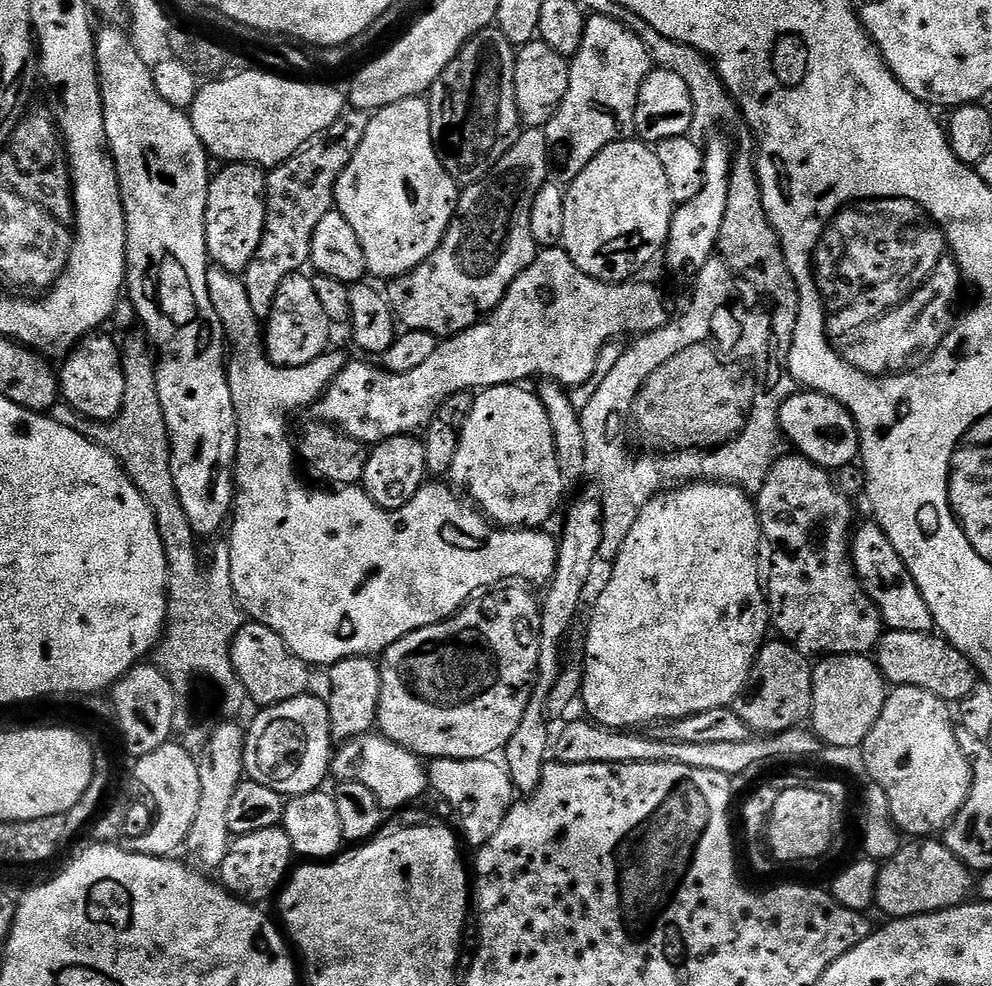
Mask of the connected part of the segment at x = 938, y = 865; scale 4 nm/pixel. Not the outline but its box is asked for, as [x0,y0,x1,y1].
[874,838,974,920]

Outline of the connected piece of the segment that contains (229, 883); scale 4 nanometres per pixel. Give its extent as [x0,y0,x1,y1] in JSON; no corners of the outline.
[218,826,294,902]

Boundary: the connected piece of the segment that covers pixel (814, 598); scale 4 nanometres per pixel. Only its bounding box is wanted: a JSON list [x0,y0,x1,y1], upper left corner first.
[755,454,882,658]

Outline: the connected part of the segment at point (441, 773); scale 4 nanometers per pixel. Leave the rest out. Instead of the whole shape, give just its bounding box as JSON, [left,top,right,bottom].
[427,758,514,850]

